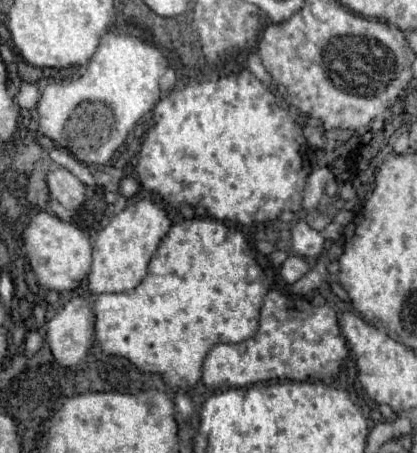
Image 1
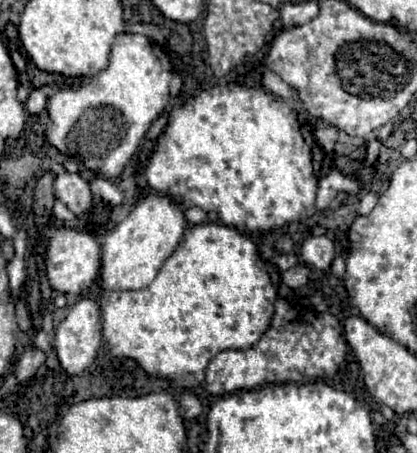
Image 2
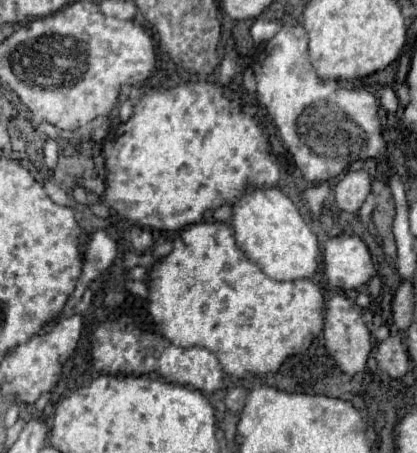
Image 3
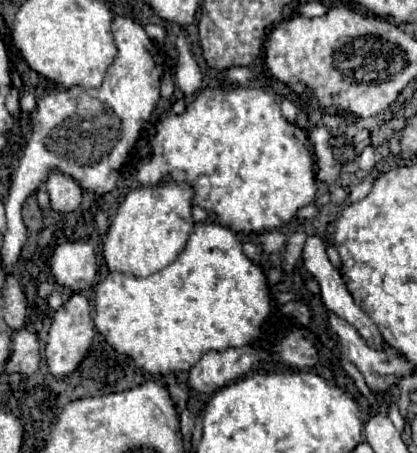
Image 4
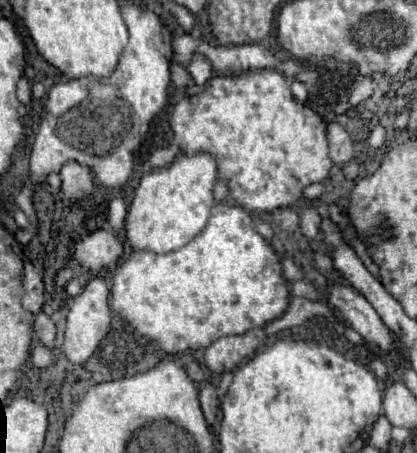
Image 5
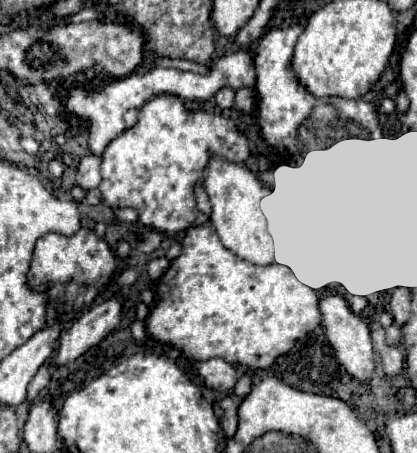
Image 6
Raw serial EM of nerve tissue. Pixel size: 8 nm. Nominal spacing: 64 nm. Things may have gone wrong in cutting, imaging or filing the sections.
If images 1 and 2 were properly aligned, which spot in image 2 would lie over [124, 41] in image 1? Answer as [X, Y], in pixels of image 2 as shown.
[133, 44]

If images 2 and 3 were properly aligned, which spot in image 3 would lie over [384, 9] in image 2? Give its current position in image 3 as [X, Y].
[42, 4]

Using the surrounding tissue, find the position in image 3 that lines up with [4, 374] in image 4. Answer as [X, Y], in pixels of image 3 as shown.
[412, 374]

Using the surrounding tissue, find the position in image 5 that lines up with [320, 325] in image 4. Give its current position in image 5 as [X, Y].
[338, 301]

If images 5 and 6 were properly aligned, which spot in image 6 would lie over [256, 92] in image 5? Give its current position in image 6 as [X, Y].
[171, 113]

